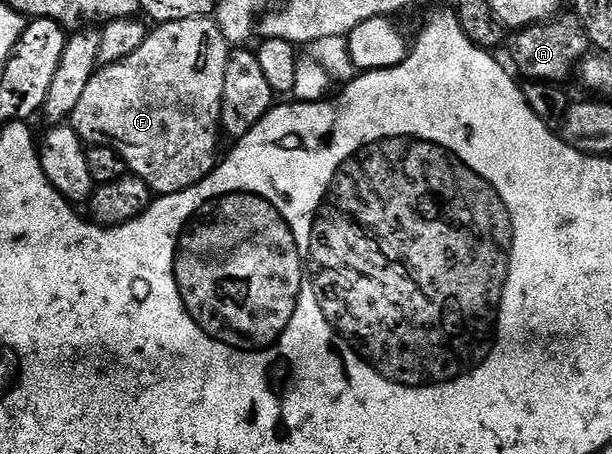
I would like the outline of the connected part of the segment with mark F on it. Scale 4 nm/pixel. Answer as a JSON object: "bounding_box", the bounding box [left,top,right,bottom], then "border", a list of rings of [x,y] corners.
{"bounding_box":[71,17,227,196],"border":[[[213,17],[171,21],[170,23],[162,23],[154,26],[146,34],[143,45],[139,45],[139,49],[135,49],[135,53],[131,53],[131,57],[127,57],[118,63],[110,63],[102,66],[93,74],[91,81],[87,81],[87,90],[84,91],[82,99],[79,100],[79,105],[75,105],[75,113],[71,116],[73,132],[83,141],[104,141],[108,146],[115,148],[123,157],[126,168],[132,174],[139,176],[153,190],[154,196],[179,193],[183,189],[195,186],[199,180],[207,178],[219,162],[217,142],[223,139],[221,103],[223,101],[223,77],[225,76],[227,44],[224,39],[215,37],[217,34],[217,21]]]}

